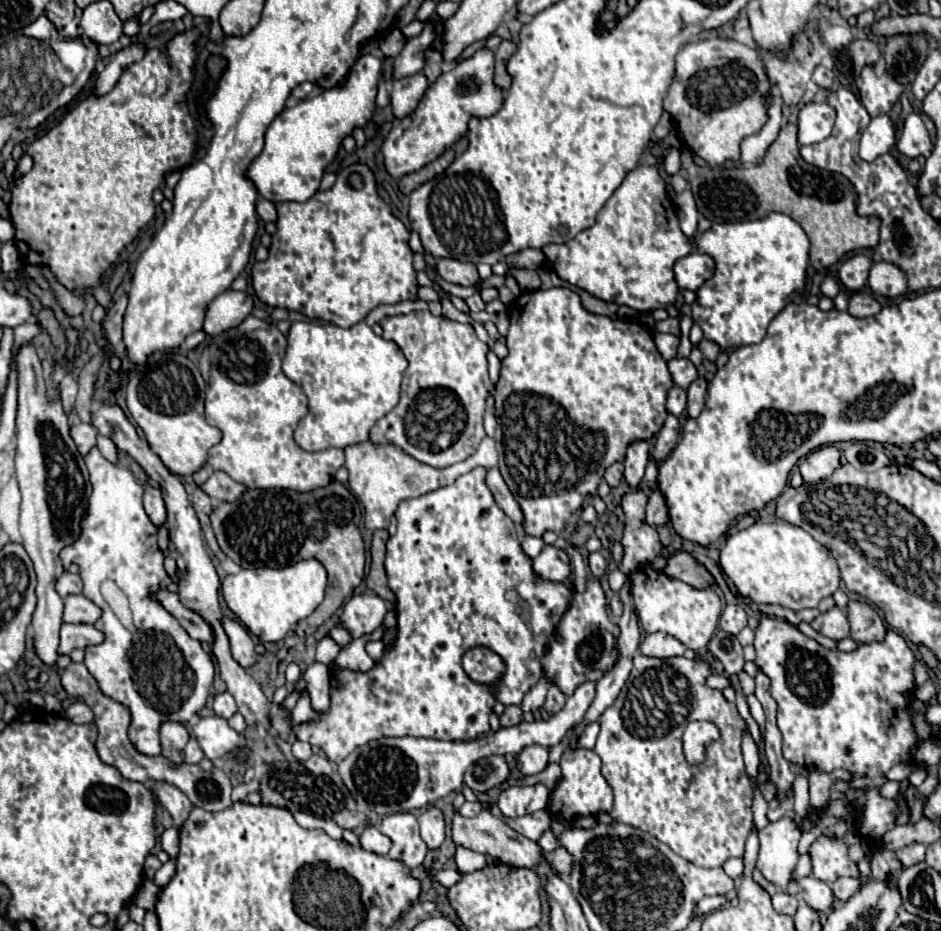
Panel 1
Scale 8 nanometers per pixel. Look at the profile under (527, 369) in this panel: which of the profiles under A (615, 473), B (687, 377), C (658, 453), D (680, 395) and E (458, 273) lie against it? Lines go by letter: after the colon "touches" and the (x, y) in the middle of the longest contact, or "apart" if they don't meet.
A: touches (608, 467)
B: touches (670, 373)
C: touches (662, 426)
D: touches (666, 398)
E: apart

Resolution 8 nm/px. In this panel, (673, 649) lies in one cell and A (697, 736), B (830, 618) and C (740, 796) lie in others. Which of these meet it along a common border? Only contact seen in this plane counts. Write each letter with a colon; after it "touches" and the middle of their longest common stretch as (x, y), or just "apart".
A: apart
B: apart
C: touches (658, 657)

